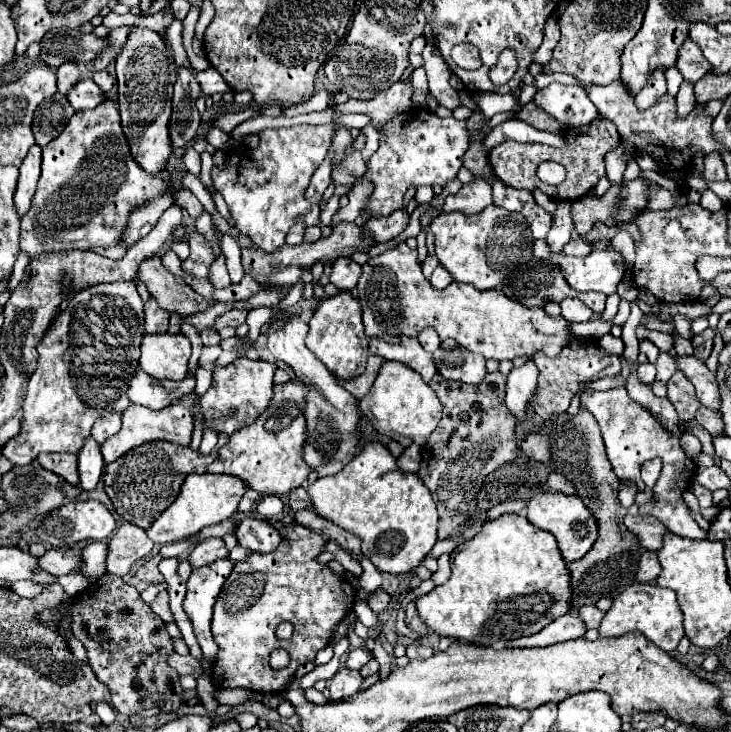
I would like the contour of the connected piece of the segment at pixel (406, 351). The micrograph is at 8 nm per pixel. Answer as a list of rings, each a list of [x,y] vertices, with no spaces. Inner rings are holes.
[[[371,339],[369,341],[369,353],[373,355],[379,355],[383,359],[389,359],[389,361],[401,361],[405,365],[409,365],[413,371],[417,371],[423,381],[431,381],[437,373],[437,367],[435,367],[435,361],[433,361],[433,355],[427,353],[417,339],[403,339],[399,345],[393,345],[393,343],[385,343],[385,341],[379,341],[379,339]]]

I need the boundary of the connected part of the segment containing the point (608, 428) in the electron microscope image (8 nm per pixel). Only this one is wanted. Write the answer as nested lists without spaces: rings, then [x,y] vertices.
[[[609,389],[609,391],[593,391],[593,393],[581,393],[581,405],[585,411],[593,413],[593,417],[597,419],[599,427],[601,427],[601,435],[605,441],[605,449],[607,449],[607,457],[613,465],[613,471],[619,479],[627,479],[633,481],[639,491],[645,491],[645,483],[641,479],[641,465],[653,457],[661,457],[663,461],[663,469],[659,473],[659,479],[653,485],[653,493],[655,493],[655,505],[645,505],[641,509],[643,515],[653,515],[657,517],[663,525],[667,525],[667,529],[679,537],[687,537],[687,539],[705,539],[707,531],[703,531],[687,513],[687,505],[681,499],[681,493],[691,487],[691,471],[693,467],[689,467],[689,459],[685,455],[685,451],[681,449],[679,437],[673,435],[671,431],[667,431],[647,409],[643,409],[639,403],[635,403],[629,395],[627,389]]]

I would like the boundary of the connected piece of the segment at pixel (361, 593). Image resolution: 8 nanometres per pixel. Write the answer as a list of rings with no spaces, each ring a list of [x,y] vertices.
[[[361,557],[359,559],[359,563],[361,563],[361,567],[363,567],[363,575],[359,577],[359,589],[357,589],[357,601],[369,601],[369,597],[371,597],[371,593],[373,593],[373,589],[379,589],[381,587],[381,583],[383,583],[383,577],[381,577],[381,571],[375,567],[375,565],[371,565],[369,561],[365,561],[365,557]]]

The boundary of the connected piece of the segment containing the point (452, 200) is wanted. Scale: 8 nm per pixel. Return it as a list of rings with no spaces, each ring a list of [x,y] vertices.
[[[475,175],[471,183],[463,185],[455,195],[449,195],[445,205],[443,205],[443,213],[451,213],[451,211],[461,211],[461,213],[479,213],[483,211],[487,205],[491,205],[491,185]]]

